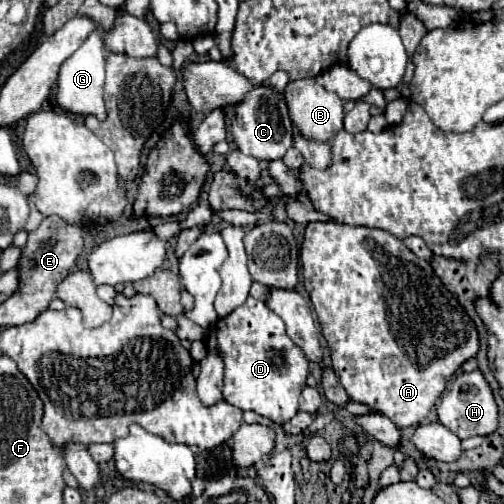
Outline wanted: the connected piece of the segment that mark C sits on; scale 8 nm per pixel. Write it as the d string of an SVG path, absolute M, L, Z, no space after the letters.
M264 85L252 89L248 93L248 97L236 105L236 113L234 113L230 131L234 135L238 149L244 155L250 155L258 161L282 159L286 155L286 151L292 147L292 137L294 137L294 127L288 117L284 99L272 87L264 87Z

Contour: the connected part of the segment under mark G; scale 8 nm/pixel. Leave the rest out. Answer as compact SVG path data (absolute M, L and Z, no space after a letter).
M102 29L92 31L86 41L78 47L78 51L68 57L60 65L60 75L58 75L58 93L56 101L62 109L78 115L96 115L100 121L106 117L104 109L104 39L102 39Z

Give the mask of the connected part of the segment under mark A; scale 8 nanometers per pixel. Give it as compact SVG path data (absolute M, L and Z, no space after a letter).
M308 223L306 227L306 235L304 235L304 243L300 249L300 261L302 261L302 275L304 275L304 287L310 293L312 305L318 313L318 321L320 327L324 329L324 339L328 341L328 347L332 351L332 367L334 373L338 377L338 381L344 385L344 389L348 391L352 401L364 403L370 409L386 415L388 419L392 419L400 429L410 427L410 425L418 425L422 423L430 409L436 405L436 401L440 399L442 391L446 389L448 379L456 373L456 369L476 357L478 349L480 349L480 341L478 341L478 331L474 321L466 315L466 311L462 309L462 305L454 299L454 295L444 287L444 283L440 281L440 277L436 277L434 269L430 267L428 261L416 257L410 249L404 247L404 243L390 235L388 231L382 229L368 229L368 227L352 227L352 225L344 225L344 223Z

